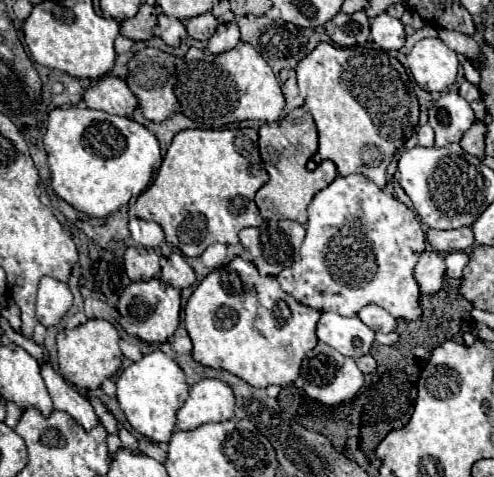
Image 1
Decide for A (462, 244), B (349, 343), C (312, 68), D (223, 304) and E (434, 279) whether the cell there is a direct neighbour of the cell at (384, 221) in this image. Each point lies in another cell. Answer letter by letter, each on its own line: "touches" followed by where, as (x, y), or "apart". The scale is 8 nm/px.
A: touches (425, 238)
B: touches (338, 313)
C: touches (364, 176)
D: touches (294, 297)
E: touches (412, 273)

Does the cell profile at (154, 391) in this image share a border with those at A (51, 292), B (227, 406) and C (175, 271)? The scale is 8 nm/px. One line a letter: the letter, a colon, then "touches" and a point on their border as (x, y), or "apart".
A: apart
B: touches (180, 407)
C: apart

